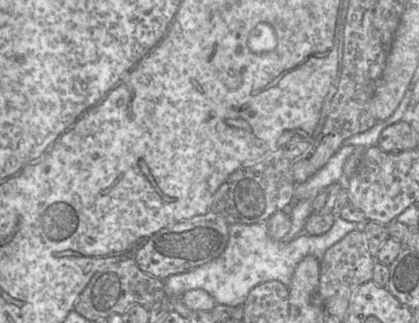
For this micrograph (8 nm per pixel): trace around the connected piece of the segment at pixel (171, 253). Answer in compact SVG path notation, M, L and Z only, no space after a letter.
M209 211L159 230L136 250L132 257L143 272L165 280L174 274L191 271L217 259L227 246L228 226L222 216Z

